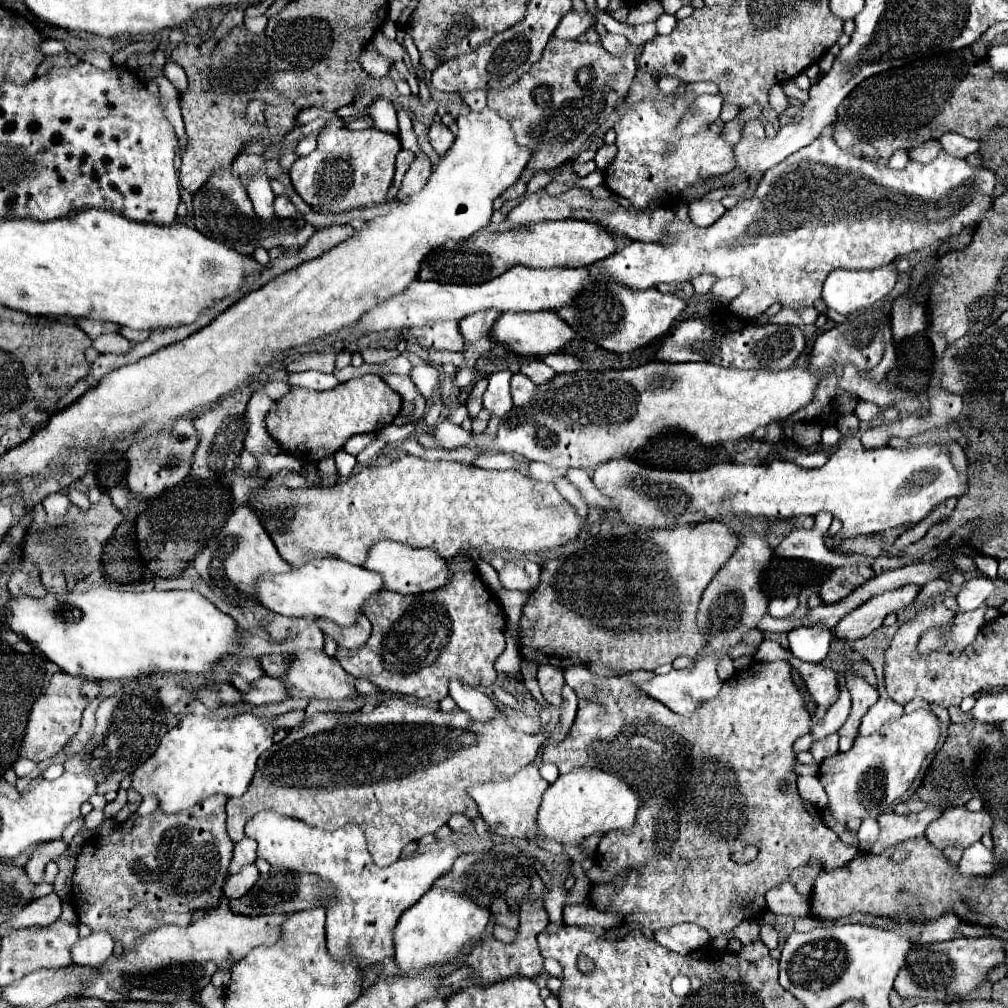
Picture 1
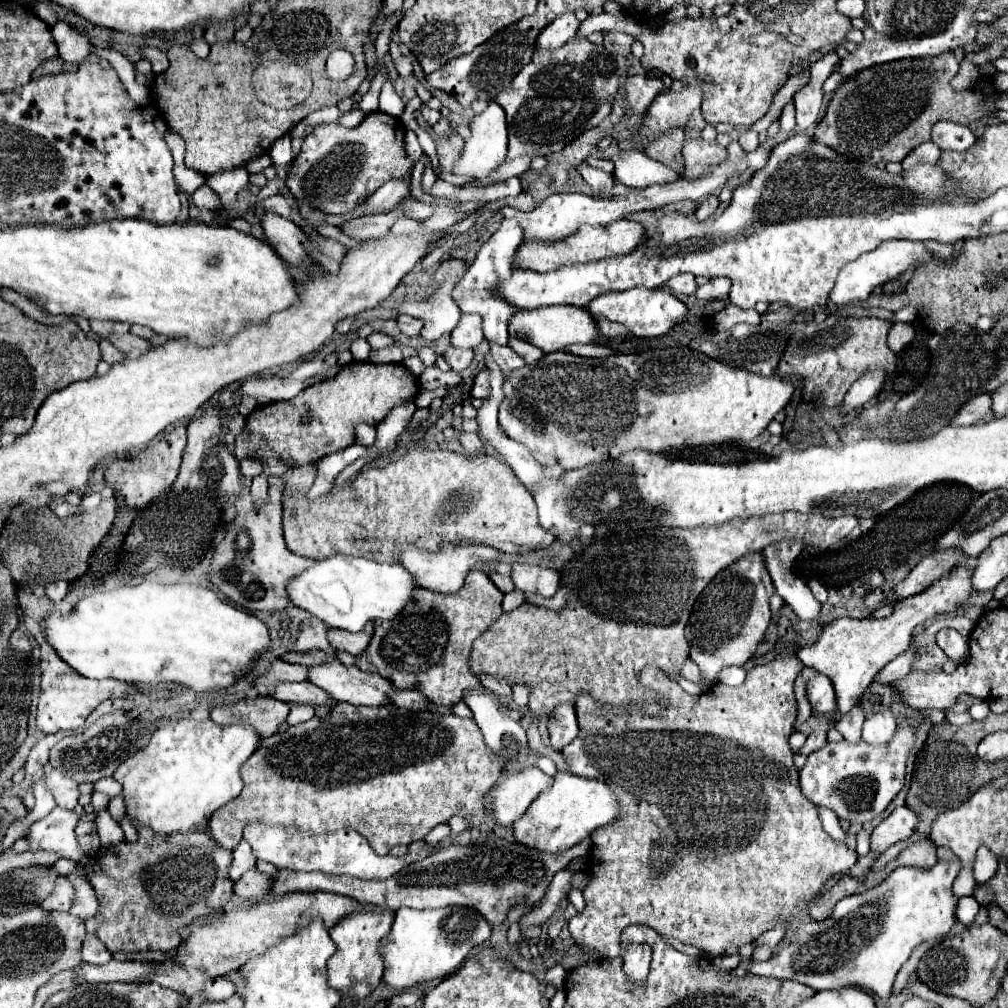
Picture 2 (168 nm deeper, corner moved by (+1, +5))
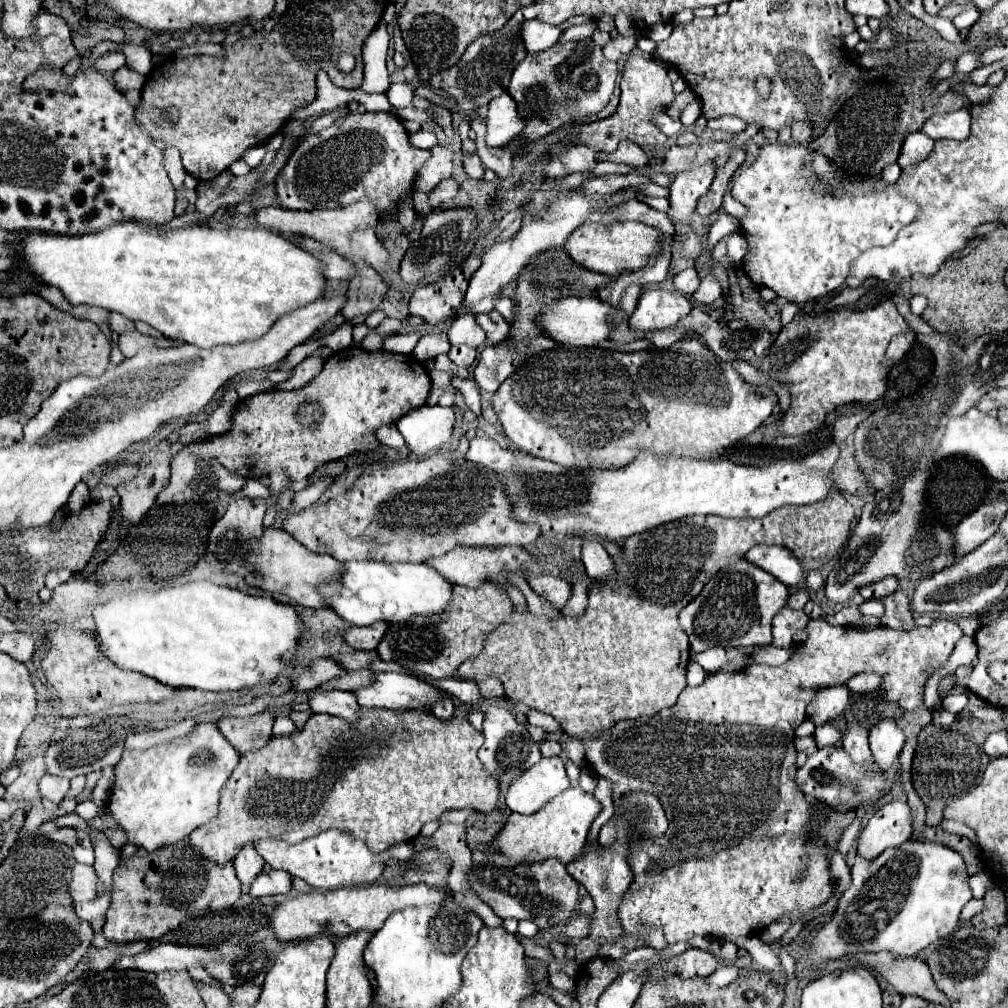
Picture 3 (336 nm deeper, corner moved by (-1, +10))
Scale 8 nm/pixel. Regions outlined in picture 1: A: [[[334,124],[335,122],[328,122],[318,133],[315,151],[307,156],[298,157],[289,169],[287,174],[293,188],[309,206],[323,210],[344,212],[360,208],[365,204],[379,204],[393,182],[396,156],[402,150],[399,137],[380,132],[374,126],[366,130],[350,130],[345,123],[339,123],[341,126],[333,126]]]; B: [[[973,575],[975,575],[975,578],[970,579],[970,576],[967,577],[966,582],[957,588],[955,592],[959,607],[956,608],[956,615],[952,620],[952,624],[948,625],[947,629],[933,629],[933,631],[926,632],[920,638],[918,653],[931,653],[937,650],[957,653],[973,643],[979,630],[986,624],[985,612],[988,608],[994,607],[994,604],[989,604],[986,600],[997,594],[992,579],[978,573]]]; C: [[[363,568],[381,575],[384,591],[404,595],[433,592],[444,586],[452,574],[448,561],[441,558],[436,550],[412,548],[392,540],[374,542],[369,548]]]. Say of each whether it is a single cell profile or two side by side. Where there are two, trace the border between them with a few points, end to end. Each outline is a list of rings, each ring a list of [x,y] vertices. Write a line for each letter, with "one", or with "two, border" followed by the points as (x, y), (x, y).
A: one
B: two, border (986, 601), (979, 607), (956, 615)
C: one

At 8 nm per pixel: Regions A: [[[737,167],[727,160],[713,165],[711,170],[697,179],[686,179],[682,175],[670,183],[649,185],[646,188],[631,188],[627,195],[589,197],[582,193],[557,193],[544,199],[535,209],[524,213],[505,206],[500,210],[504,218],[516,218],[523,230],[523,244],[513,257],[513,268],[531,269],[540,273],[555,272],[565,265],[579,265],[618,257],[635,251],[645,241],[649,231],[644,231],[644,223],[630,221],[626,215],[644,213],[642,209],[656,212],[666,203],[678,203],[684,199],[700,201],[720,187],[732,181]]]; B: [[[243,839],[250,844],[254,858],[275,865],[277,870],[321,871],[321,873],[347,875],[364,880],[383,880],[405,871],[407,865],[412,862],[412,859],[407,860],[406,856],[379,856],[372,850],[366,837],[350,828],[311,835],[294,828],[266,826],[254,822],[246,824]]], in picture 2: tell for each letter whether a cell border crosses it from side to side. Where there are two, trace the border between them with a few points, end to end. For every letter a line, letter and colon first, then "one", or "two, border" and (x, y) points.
A: two, border (623, 218), (604, 225), (584, 223), (571, 235), (560, 240), (523, 242)
B: one

